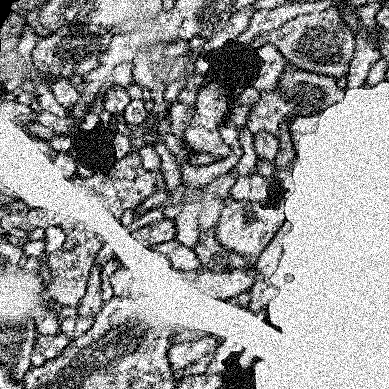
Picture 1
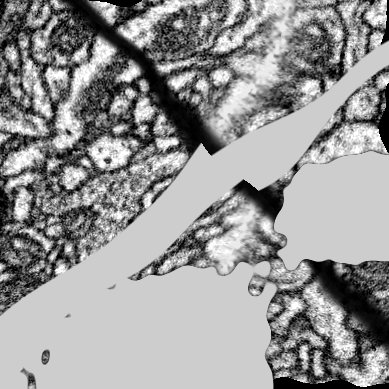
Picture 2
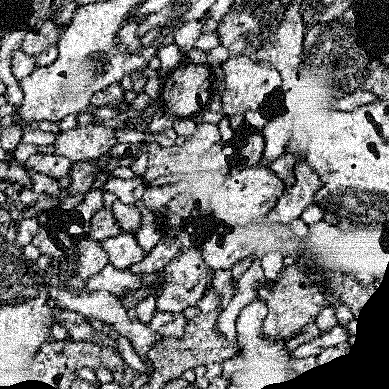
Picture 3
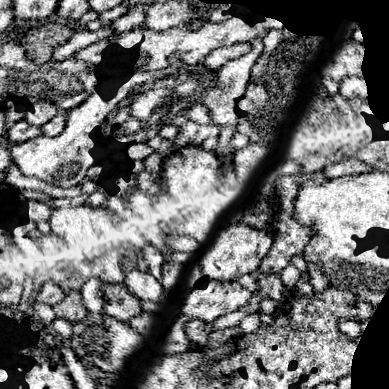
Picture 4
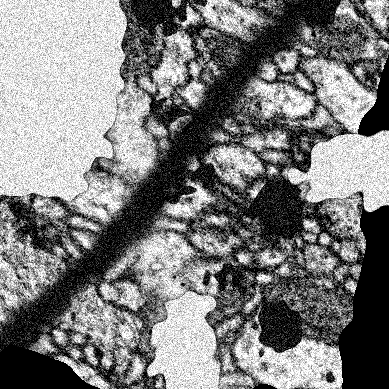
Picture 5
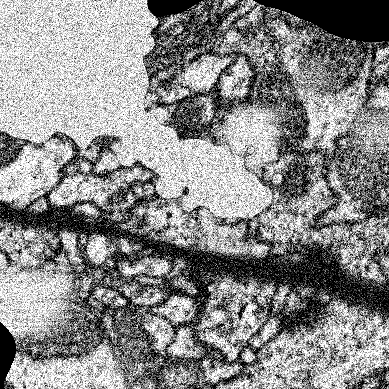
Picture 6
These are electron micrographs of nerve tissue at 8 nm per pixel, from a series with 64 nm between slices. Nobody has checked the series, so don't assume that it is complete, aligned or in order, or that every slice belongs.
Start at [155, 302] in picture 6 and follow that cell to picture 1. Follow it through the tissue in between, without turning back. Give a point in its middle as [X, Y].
[163, 231]

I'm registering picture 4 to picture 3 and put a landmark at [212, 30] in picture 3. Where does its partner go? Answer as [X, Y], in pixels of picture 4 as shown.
[230, 118]

